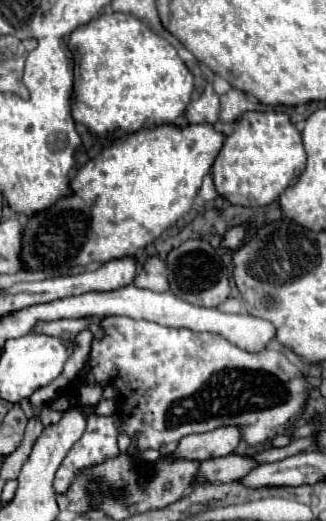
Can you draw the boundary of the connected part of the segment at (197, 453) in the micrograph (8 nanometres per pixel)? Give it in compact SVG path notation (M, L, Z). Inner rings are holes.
M224 425L208 433L184 437L176 449L176 457L188 457L198 461L206 461L208 457L224 457L224 453L232 453L240 441L242 427Z

